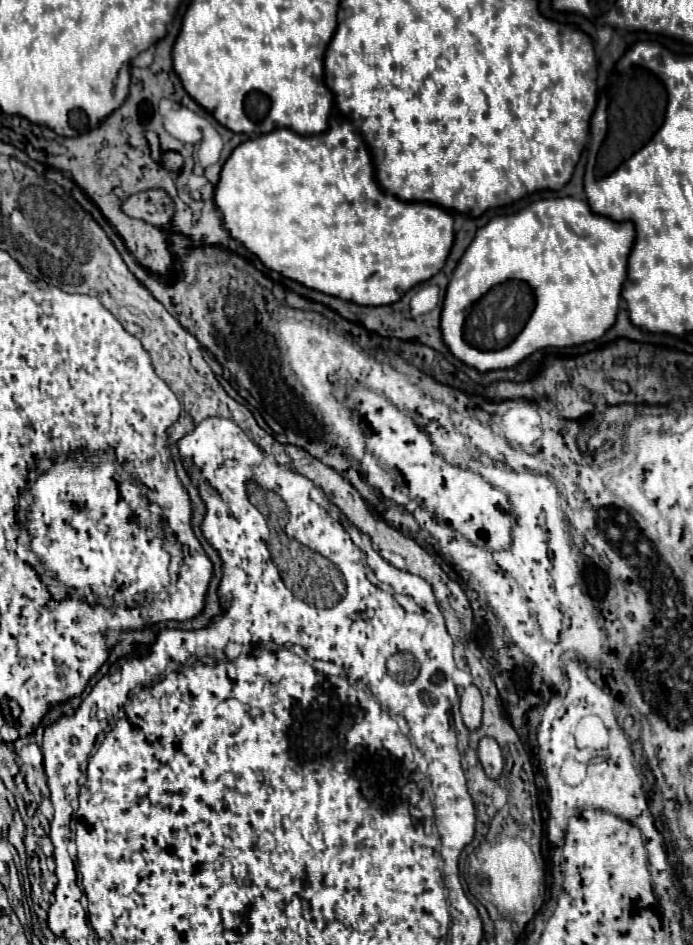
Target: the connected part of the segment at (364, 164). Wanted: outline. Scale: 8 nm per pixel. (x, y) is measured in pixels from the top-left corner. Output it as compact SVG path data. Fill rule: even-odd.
M333 120L325 132L315 134L315 136L299 136L299 134L293 134L293 130L275 128L269 134L261 134L257 138L251 138L251 140L239 144L221 168L219 182L213 192L213 200L221 212L223 228L229 232L229 236L233 240L237 240L239 244L243 244L251 254L255 254L263 262L265 268L275 270L281 276L295 280L305 288L311 288L311 290L317 290L317 292L323 292L329 296L337 296L341 300L349 300L349 302L355 302L361 306L383 306L383 304L397 302L409 288L429 280L433 274L437 274L443 268L443 264L449 256L451 244L453 244L453 216L447 210L441 210L439 206L423 204L423 202L401 202L399 198L383 192L377 186L369 150L365 146L365 142L361 142L361 136L345 120Z

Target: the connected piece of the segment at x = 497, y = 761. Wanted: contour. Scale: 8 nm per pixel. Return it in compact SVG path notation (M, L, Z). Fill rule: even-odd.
M483 738L479 742L479 762L491 780L499 780L503 776L503 754L493 738Z

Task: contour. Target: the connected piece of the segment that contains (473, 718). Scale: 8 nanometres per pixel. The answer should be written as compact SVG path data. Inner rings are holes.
M475 686L465 688L461 696L461 714L469 730L477 730L481 726L481 694Z

